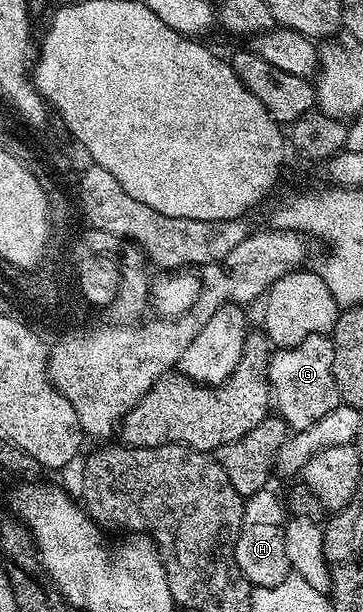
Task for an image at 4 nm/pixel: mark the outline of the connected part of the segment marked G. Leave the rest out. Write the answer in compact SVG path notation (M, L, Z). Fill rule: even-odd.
M330 334L309 336L299 345L278 348L269 361L267 376L271 382L274 410L292 432L309 429L313 421L321 421L325 413L340 406L339 390L333 381L333 341Z

